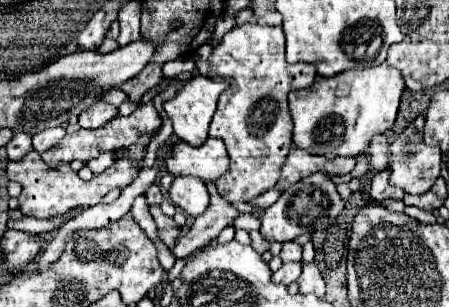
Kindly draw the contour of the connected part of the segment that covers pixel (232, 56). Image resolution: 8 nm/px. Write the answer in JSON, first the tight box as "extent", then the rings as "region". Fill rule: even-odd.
{"extent":[208,23,316,203],"region":[[[244,23],[226,33],[208,57],[208,65],[208,77],[228,83],[210,123],[210,137],[222,139],[230,157],[230,167],[218,179],[216,189],[228,203],[250,203],[278,183],[280,169],[292,147],[288,93],[310,87],[316,77],[316,67],[310,63],[288,63],[284,57],[282,27],[258,23]]]}

